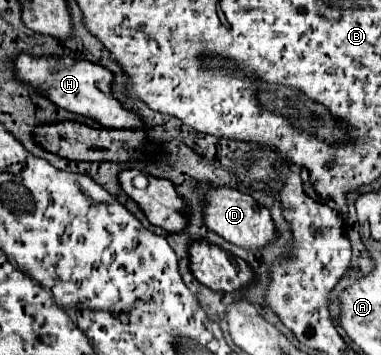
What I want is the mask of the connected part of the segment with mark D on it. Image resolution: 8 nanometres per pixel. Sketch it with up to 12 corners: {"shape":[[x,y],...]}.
{"shape":[[232,187],[208,191],[210,231],[244,249],[276,237],[268,209]]}

